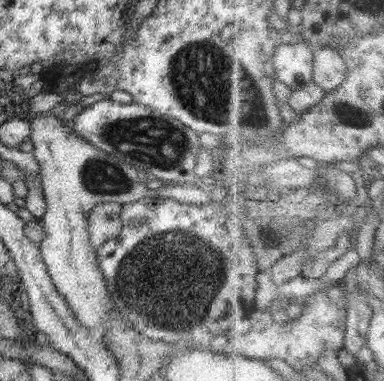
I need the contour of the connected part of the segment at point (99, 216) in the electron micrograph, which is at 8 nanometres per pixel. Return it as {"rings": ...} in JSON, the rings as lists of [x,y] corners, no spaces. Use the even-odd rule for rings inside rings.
{"rings":[[[99,202],[88,213],[88,238],[94,252],[102,248],[104,242],[112,240],[124,226],[122,204],[120,202]]]}

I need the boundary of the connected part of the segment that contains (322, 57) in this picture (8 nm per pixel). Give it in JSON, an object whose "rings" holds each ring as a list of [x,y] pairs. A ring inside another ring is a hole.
{"rings":[[[320,48],[315,51],[315,81],[327,91],[340,88],[347,79],[349,66],[341,51]]]}

